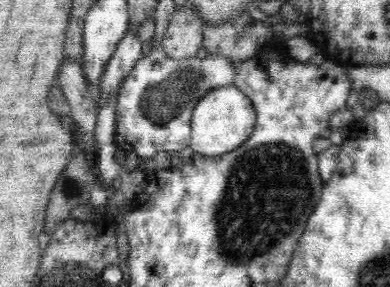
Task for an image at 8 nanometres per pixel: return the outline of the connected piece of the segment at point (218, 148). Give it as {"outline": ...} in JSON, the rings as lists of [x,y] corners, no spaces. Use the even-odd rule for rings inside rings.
{"outline":[[[233,84],[216,87],[208,91],[194,107],[190,148],[206,157],[219,156],[242,146],[255,128],[256,110],[250,99]]]}

